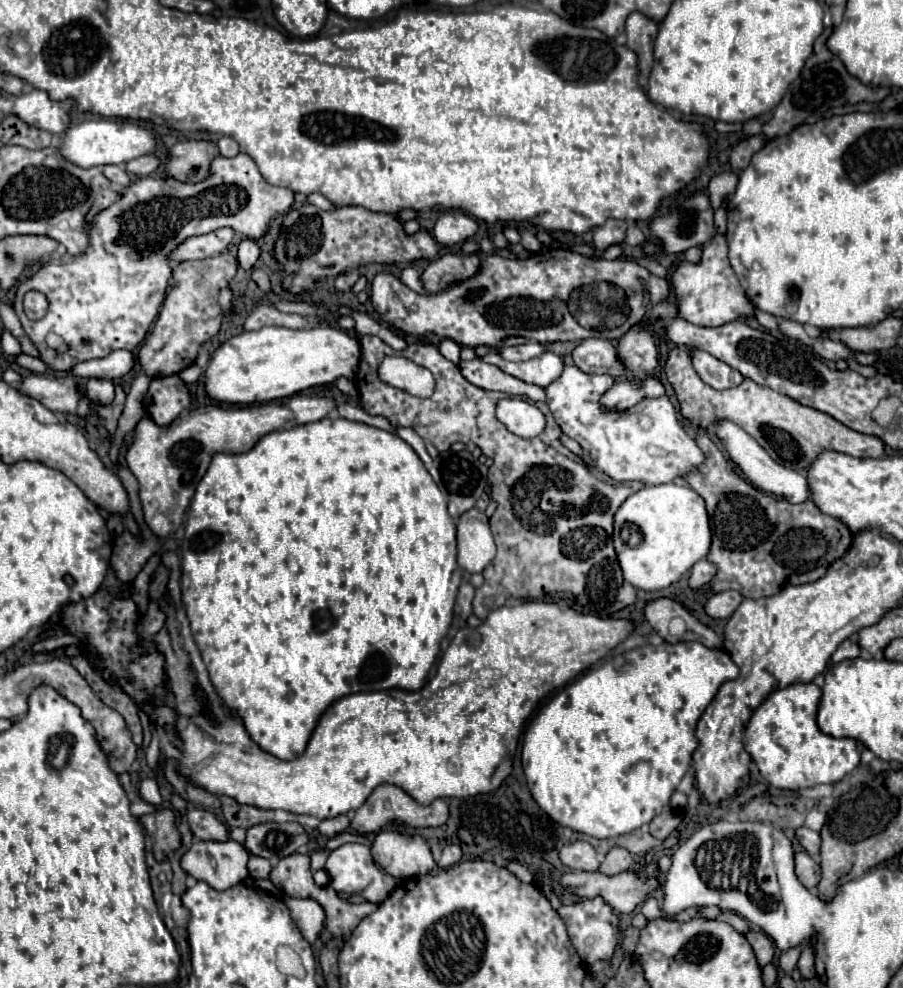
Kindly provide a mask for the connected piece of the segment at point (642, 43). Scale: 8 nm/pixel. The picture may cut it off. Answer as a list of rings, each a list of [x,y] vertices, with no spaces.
[[[632,12],[626,20],[626,36],[630,50],[638,54],[640,76],[648,76],[654,62],[654,40],[658,34],[658,24],[644,16],[642,12]]]

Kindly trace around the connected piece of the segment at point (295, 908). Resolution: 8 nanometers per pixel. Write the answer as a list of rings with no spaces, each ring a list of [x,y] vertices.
[[[286,896],[284,902],[286,902],[298,930],[312,944],[324,928],[324,922],[326,922],[324,908],[314,900],[300,900],[300,898],[290,898],[290,896]]]

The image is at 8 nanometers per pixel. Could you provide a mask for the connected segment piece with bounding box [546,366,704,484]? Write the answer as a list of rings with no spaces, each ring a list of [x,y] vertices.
[[[566,366],[562,376],[546,388],[546,404],[556,424],[590,452],[598,470],[616,482],[642,480],[644,484],[664,484],[686,478],[704,464],[702,450],[680,426],[668,396],[658,400],[646,398],[628,410],[608,410],[600,404],[600,398],[612,384],[614,378],[608,374],[596,376],[582,372],[578,366]]]

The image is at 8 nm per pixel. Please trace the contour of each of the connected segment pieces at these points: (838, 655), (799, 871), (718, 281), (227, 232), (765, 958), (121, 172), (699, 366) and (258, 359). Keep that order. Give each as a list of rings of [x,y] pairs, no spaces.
[[[848,638],[832,654],[832,662],[842,662],[846,658],[858,658],[858,656],[860,656],[860,644],[856,642],[856,638]]]
[[[798,852],[796,854],[796,876],[808,890],[816,890],[816,886],[820,882],[820,864],[818,864],[818,860],[808,856],[806,852]]]
[[[716,234],[710,242],[702,246],[702,260],[692,264],[682,260],[670,276],[670,284],[678,304],[678,318],[696,324],[716,328],[738,318],[754,318],[754,306],[746,298],[730,262],[728,262],[728,244],[724,234]]]
[[[220,228],[210,234],[188,238],[186,242],[182,242],[182,246],[178,246],[178,250],[174,250],[172,260],[182,262],[182,260],[208,258],[214,254],[220,254],[222,250],[226,250],[226,246],[232,242],[232,238],[234,238],[232,228]]]
[[[748,932],[746,938],[752,944],[760,966],[766,966],[768,962],[772,962],[772,958],[774,958],[774,944],[764,932]]]
[[[108,164],[104,166],[104,174],[108,180],[112,180],[114,184],[118,184],[120,188],[126,188],[130,184],[130,176],[126,172],[124,166],[114,166],[114,164]]]
[[[698,350],[696,354],[692,354],[692,362],[694,362],[694,370],[698,372],[698,376],[716,390],[734,388],[744,382],[744,376],[738,370],[734,370],[732,366],[714,358],[712,354],[704,350]]]
[[[278,328],[242,332],[224,342],[206,366],[206,392],[228,404],[254,404],[294,396],[312,386],[332,384],[338,378],[354,378],[362,358],[362,346],[342,328]]]

